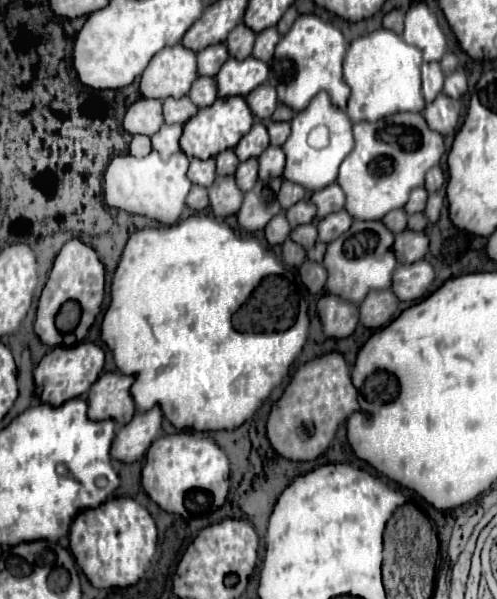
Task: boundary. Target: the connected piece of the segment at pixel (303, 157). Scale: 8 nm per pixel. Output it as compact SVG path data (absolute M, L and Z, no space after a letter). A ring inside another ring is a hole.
M319 91L311 103L307 105L307 109L299 111L293 119L291 119L291 135L283 145L283 151L287 155L285 161L285 169L283 169L283 179L303 185L307 191L315 191L315 189L323 189L323 185L331 185L337 179L337 171L339 165L343 163L343 159L347 157L347 153L351 153L353 149L353 125L347 117L347 113L339 107L335 107L329 99L327 91ZM325 125L329 131L329 141L325 147L313 147L309 143L309 133L319 127Z

